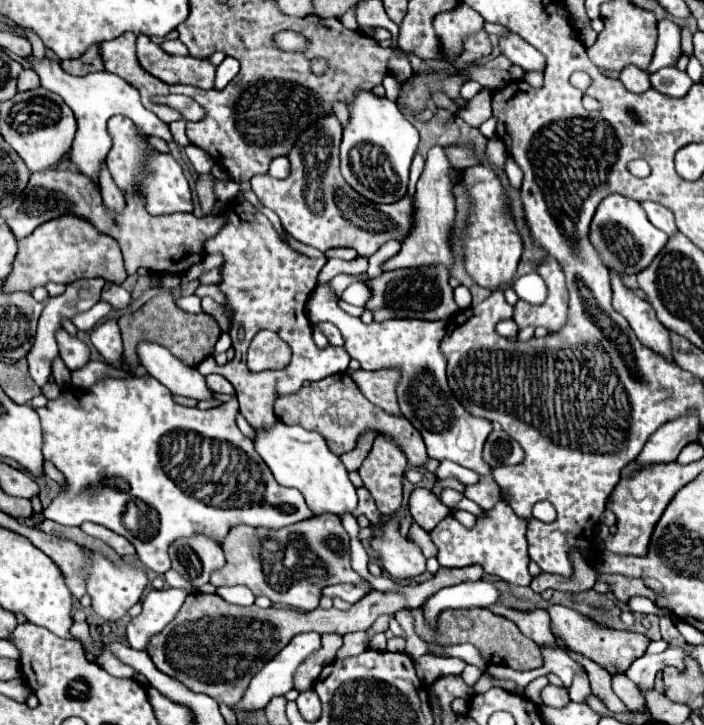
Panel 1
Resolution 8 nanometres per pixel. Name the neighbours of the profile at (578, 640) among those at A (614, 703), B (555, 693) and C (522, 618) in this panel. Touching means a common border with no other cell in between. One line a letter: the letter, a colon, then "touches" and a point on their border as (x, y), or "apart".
A: touches (591, 661)
B: apart
C: touches (550, 621)

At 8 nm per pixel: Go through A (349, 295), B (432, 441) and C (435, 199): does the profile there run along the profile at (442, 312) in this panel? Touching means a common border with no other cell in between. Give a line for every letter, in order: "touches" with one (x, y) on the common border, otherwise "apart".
A: touches (369, 291)
B: touches (412, 318)
C: touches (418, 266)

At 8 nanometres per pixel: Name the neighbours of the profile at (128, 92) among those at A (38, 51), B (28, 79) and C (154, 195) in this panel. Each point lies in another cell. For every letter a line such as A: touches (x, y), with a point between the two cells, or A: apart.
A: touches (38, 60)
B: touches (37, 75)
C: touches (111, 136)

